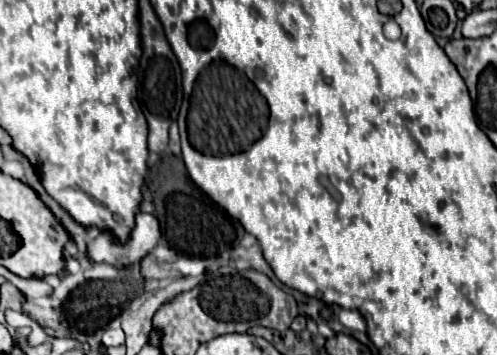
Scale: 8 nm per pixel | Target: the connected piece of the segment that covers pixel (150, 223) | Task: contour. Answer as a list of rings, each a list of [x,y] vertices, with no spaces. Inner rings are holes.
[[[136,213],[136,225],[130,237],[120,243],[112,233],[100,231],[88,239],[88,257],[92,263],[130,265],[146,257],[160,241],[160,225],[152,213]]]

